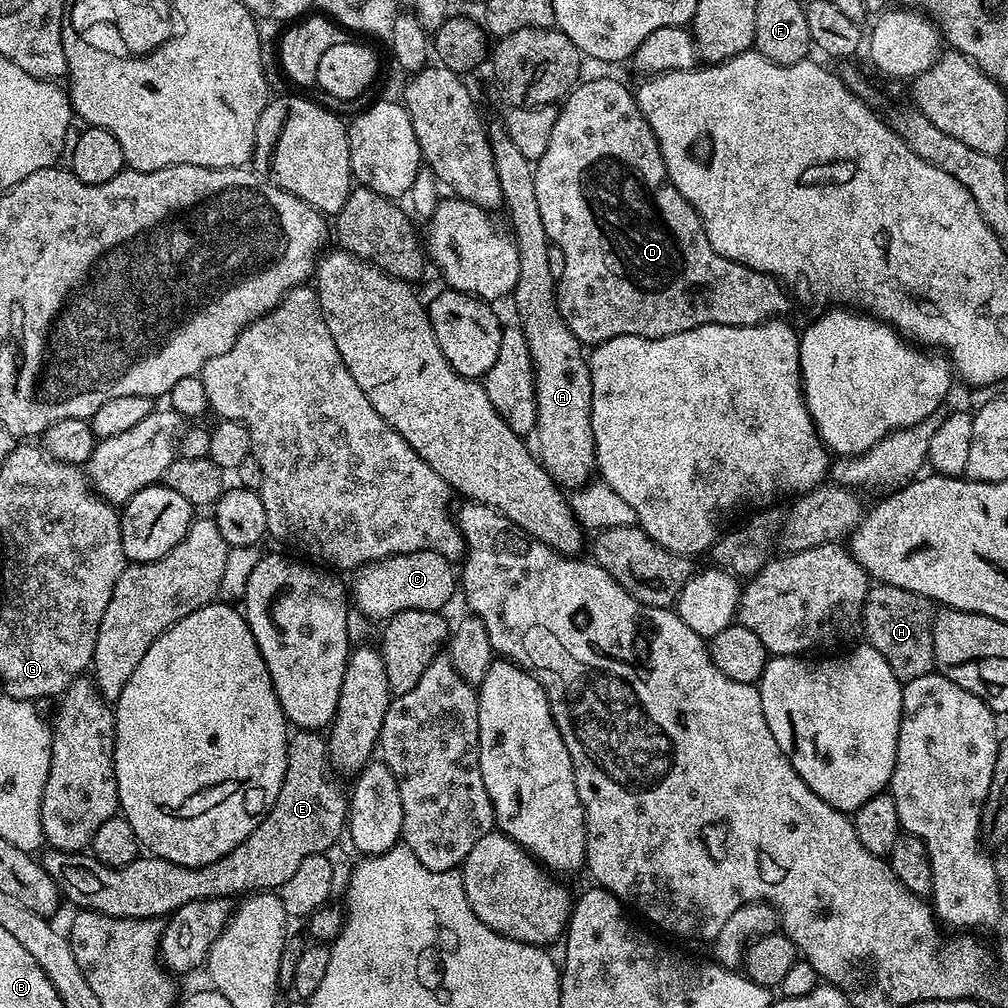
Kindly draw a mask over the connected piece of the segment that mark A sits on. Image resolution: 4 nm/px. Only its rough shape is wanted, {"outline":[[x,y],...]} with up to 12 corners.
{"outline":[[488,128],[518,250],[510,303],[536,376],[535,451],[593,479],[592,369],[556,304],[534,164]]}

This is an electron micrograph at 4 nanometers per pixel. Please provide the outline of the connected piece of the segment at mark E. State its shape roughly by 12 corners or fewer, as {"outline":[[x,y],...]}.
{"outline":[[316,730],[288,737],[259,826],[187,868],[111,868],[48,848],[87,911],[167,918],[186,902],[279,890],[345,835],[349,797]]}

